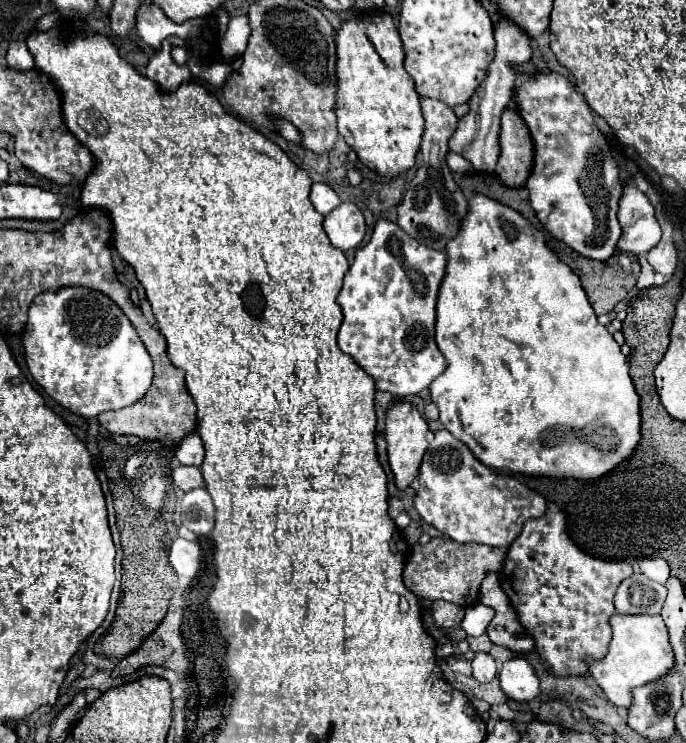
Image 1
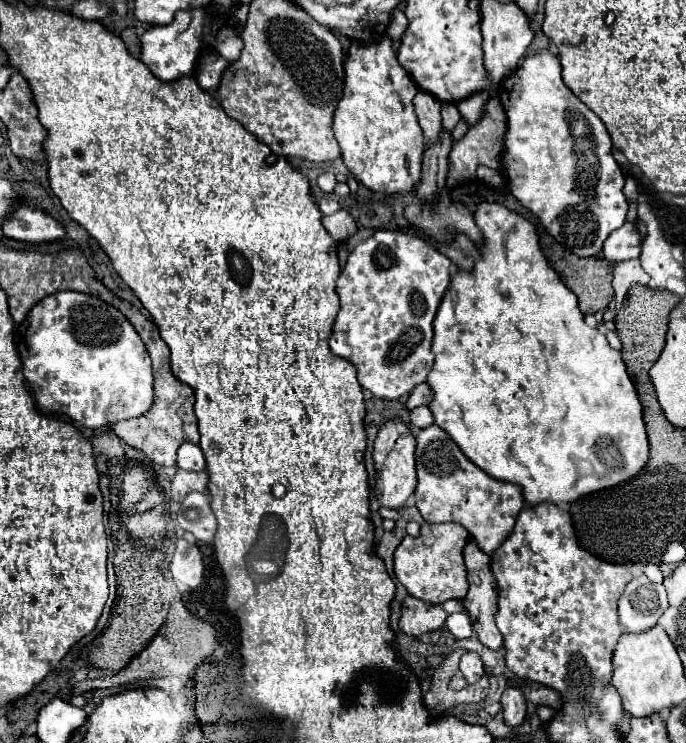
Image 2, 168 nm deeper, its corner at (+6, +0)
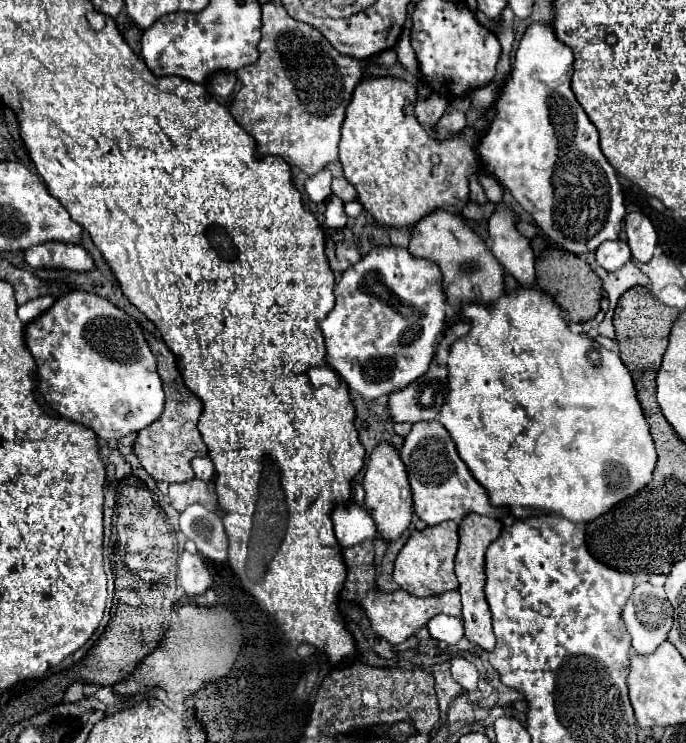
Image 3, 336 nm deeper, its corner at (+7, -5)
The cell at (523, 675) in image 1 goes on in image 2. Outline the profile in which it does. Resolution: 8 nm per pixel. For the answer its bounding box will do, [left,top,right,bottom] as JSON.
[502,687,526,727]

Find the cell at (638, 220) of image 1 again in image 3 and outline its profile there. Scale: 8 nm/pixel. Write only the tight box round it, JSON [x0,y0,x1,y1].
[595,240,631,270]

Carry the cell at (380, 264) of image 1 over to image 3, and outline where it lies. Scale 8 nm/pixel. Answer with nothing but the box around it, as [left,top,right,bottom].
[319,246,447,400]

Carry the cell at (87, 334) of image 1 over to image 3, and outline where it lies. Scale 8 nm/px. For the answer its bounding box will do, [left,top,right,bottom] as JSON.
[25,292,165,440]

